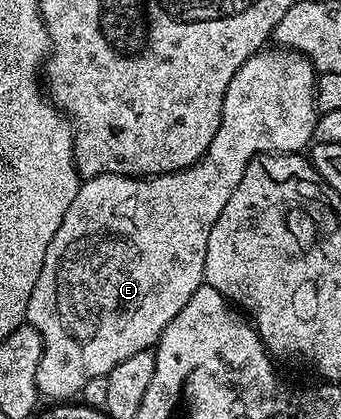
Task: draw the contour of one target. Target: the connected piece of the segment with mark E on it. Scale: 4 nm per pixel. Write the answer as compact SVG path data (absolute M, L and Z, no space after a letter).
M284 48L262 49L253 54L239 68L239 72L231 80L227 88L227 96L223 100L223 112L219 132L215 132L215 140L207 148L204 156L194 166L186 170L176 170L170 174L154 174L139 178L128 178L126 174L104 174L82 181L81 187L75 192L75 200L71 200L71 208L67 208L67 216L63 216L63 224L59 224L59 232L51 236L51 244L47 244L47 256L43 256L43 268L39 272L39 280L35 280L35 288L31 288L31 300L27 300L25 322L33 326L41 337L41 359L37 369L37 388L42 395L53 400L69 400L80 395L87 380L103 378L127 356L135 356L135 352L156 347L161 334L179 316L183 304L195 296L197 289L205 280L205 261L207 260L207 236L211 236L211 228L215 228L215 220L219 220L219 212L223 212L227 200L231 200L231 192L239 188L239 180L247 168L247 164L257 154L296 154L304 151L314 141L313 129L319 117L317 105L313 103L313 87L315 71L313 65L304 54L299 54Z

